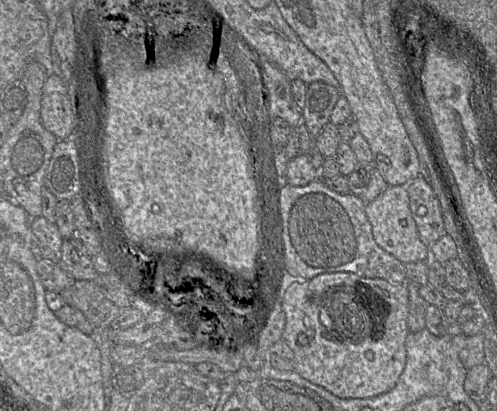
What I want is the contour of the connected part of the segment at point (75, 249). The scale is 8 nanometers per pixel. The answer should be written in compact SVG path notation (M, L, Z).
M72 237L63 239L58 265L75 280L95 280L98 276L86 248L80 240Z

